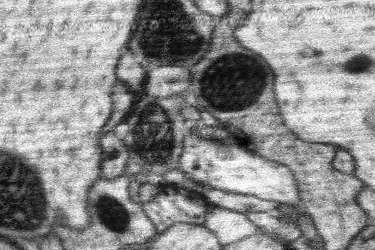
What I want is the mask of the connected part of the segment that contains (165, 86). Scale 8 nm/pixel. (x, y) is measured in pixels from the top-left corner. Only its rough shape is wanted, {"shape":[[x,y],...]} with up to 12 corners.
{"shape":[[167,63],[147,72],[145,95],[187,92],[191,72]]}

